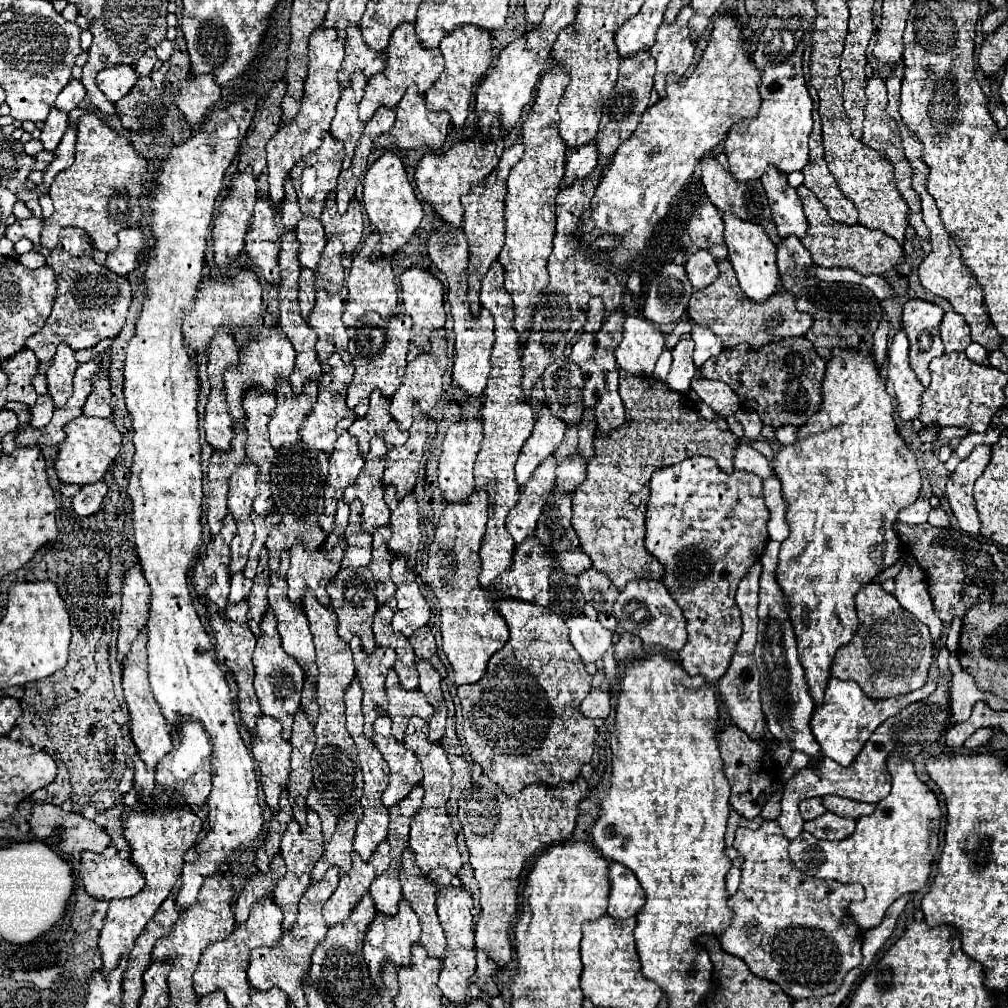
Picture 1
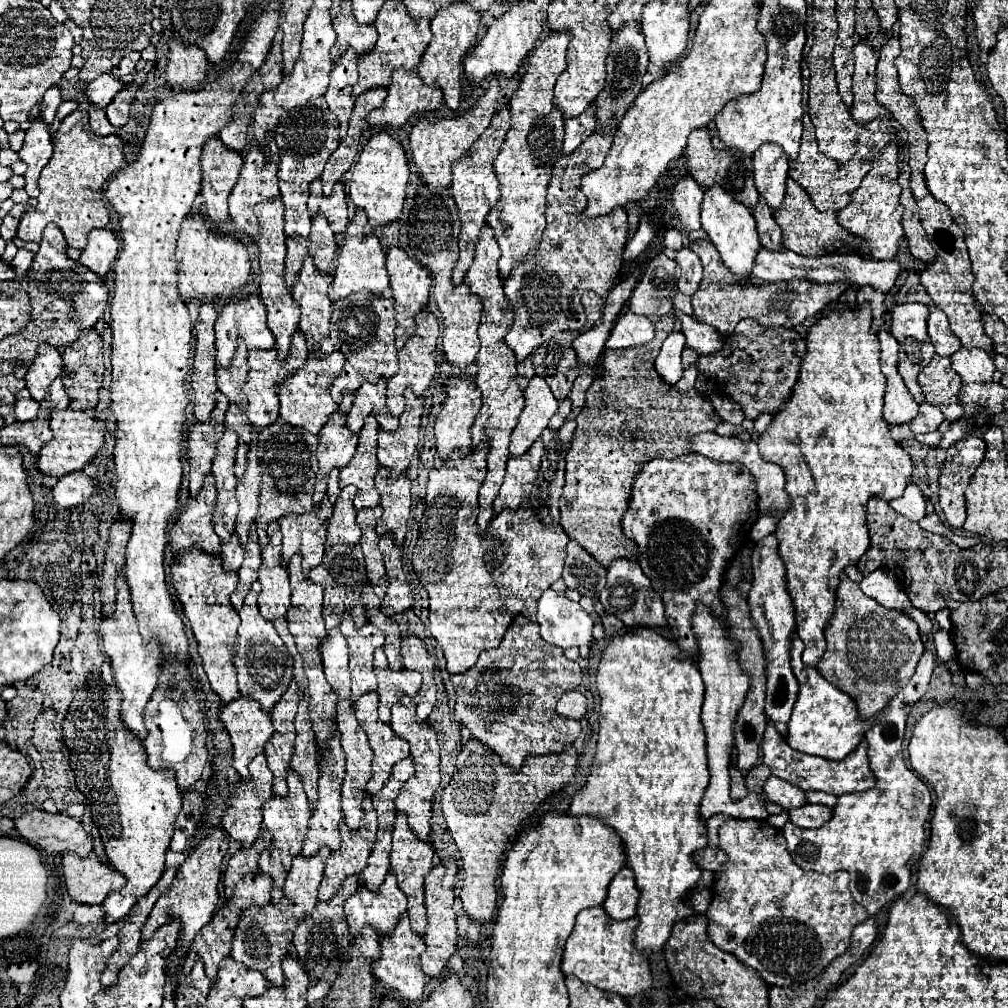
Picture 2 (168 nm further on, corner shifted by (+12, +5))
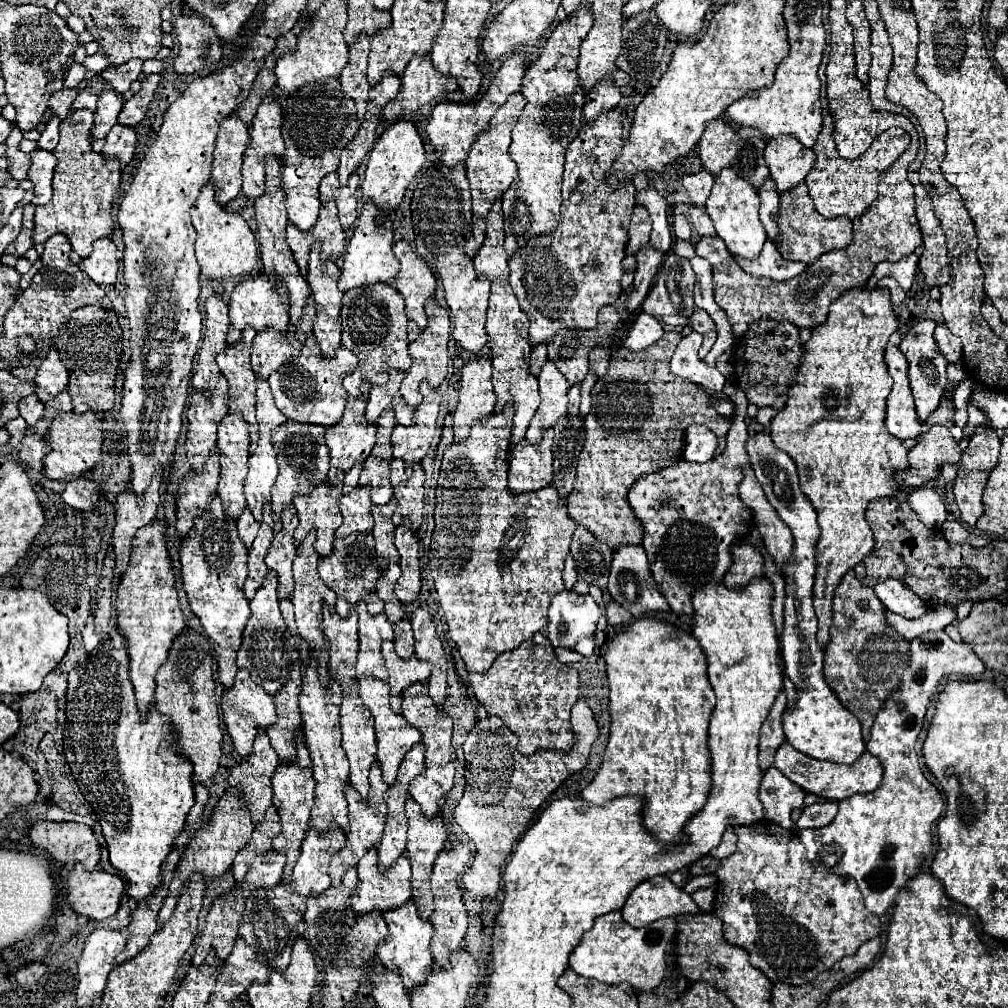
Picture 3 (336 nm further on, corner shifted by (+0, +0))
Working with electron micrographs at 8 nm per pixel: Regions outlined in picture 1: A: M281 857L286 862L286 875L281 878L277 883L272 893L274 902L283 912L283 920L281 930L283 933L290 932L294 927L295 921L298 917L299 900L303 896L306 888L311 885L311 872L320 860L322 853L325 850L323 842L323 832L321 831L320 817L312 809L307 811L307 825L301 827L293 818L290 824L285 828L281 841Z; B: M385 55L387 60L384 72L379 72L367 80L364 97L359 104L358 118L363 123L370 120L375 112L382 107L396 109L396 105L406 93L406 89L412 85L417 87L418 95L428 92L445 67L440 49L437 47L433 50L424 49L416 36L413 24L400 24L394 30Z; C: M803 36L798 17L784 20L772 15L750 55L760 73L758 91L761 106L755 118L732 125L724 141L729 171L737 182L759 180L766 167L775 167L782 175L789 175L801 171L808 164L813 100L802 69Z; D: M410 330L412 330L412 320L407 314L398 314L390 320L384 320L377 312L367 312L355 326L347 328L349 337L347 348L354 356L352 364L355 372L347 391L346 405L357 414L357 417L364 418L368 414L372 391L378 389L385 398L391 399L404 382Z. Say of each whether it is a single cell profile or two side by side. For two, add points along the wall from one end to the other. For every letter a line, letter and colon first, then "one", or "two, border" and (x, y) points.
A: one
B: one
C: one
D: one

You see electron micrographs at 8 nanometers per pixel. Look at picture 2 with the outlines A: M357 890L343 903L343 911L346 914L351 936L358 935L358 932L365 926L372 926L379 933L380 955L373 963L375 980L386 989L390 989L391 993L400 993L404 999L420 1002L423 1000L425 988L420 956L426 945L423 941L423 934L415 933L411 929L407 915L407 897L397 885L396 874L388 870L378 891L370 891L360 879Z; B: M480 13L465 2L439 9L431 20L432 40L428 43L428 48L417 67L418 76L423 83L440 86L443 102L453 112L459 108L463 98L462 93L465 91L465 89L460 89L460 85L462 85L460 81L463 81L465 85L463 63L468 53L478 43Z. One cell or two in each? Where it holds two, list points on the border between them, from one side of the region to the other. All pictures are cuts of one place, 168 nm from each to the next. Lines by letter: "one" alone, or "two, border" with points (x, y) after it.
A: two, border (406, 913), (404, 912), (395, 925), (380, 937)
B: one

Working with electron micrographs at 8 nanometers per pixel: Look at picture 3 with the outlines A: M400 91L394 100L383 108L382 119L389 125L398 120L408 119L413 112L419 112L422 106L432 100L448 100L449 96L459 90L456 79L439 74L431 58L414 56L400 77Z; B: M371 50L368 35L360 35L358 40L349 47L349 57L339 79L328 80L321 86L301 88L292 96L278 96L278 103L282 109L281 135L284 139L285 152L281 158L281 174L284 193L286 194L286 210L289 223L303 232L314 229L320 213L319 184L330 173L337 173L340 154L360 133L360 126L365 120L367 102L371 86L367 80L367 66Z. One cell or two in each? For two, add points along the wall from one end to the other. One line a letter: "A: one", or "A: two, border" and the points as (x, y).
A: one
B: two, border (339, 79), (340, 88), (353, 101), (356, 120), (360, 125)

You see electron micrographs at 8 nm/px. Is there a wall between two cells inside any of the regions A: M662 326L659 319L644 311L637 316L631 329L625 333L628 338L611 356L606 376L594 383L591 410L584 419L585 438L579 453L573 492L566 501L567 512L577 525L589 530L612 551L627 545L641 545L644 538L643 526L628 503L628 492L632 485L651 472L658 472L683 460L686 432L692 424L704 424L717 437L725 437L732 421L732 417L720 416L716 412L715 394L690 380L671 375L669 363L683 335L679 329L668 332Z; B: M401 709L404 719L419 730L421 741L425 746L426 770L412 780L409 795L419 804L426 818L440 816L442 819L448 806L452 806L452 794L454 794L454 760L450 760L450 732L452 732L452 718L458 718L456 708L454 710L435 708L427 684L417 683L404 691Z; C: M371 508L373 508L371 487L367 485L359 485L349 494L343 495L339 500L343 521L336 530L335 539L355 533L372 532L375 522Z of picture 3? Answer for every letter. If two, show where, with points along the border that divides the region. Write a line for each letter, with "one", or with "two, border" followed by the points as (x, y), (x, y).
A: two, border (665, 331), (654, 343), (639, 351), (632, 351), (620, 345)
B: one
C: one

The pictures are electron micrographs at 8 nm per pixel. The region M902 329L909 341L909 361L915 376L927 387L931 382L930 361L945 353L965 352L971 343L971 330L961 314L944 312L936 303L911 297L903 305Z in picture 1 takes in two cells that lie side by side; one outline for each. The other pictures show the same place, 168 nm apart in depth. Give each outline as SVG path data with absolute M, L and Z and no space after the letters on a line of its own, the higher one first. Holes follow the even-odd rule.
M916 297L903 305L902 329L909 341L910 366L924 387L931 382L930 361L945 354L940 336L944 313L936 303Z
M954 310L944 313L940 323L940 336L945 353L965 352L971 343L971 330L961 314Z

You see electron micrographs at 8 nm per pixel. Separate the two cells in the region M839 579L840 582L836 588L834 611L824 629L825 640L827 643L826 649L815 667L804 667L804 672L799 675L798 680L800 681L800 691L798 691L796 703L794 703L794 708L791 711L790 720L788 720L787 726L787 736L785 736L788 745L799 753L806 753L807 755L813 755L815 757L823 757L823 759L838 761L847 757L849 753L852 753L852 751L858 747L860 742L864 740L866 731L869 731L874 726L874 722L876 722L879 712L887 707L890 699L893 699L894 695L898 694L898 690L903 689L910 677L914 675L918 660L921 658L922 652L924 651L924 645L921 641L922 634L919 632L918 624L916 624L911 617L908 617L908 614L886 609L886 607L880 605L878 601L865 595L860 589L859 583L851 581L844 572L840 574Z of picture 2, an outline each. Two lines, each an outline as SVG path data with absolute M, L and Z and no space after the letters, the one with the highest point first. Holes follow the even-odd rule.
M844 572L839 579L834 611L824 629L827 646L815 668L830 685L854 699L858 718L864 720L884 710L908 683L924 645L918 624L908 614L886 609L865 595L859 583L851 581Z
M804 667L804 672L799 675L800 691L794 703L794 708L791 711L790 720L788 720L786 742L792 749L799 753L806 753L815 757L823 757L827 760L844 759L849 753L852 753L856 747L864 740L866 731L869 731L876 722L879 714L868 719L858 718L858 709L854 699L845 695L840 689L830 685L815 667Z

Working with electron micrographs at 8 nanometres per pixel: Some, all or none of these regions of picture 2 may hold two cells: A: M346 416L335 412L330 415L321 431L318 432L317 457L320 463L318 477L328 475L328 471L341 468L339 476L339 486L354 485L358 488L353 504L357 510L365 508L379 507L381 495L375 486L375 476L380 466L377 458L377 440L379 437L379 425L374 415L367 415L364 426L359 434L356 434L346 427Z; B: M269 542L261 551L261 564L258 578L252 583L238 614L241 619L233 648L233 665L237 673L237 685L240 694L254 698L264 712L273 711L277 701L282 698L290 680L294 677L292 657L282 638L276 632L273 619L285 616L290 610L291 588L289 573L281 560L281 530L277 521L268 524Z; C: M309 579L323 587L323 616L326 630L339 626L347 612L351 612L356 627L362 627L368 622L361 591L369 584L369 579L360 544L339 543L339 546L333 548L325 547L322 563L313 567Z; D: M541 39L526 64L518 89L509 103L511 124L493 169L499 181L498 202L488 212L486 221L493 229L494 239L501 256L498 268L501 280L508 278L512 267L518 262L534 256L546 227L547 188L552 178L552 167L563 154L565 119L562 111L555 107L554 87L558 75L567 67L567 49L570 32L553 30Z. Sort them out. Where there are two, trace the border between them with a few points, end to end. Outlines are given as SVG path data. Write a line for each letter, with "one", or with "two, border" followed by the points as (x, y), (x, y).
A: two, border (359, 434), (355, 453), (341, 468)
B: two, border (257, 579), (260, 584), (256, 600), (257, 607), (261, 615), (272, 622)
C: one
D: one

